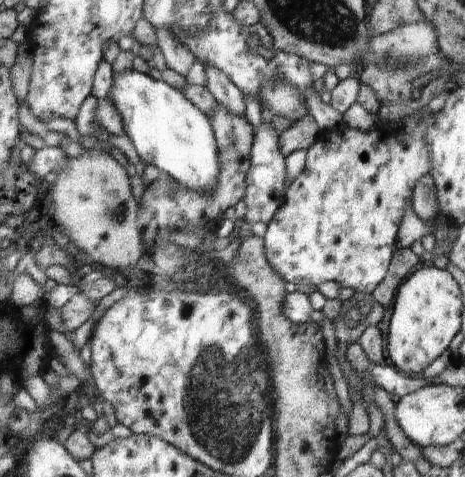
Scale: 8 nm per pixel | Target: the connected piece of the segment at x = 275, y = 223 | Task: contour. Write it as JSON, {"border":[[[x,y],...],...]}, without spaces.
{"border":[[[423,108],[417,112],[418,127],[416,131],[404,137],[404,140],[401,142],[396,140],[395,133],[383,136],[377,130],[361,132],[360,130],[352,129],[347,124],[343,124],[342,127],[337,126],[328,132],[322,133],[313,145],[306,150],[305,168],[288,186],[284,194],[283,204],[281,204],[276,214],[268,222],[266,233],[262,238],[269,266],[283,277],[284,282],[293,282],[297,286],[301,286],[301,284],[305,284],[305,286],[309,286],[309,284],[317,286],[322,282],[327,282],[327,280],[333,280],[333,282],[337,282],[341,287],[348,286],[349,288],[354,288],[355,291],[364,292],[365,294],[372,294],[375,288],[379,286],[379,283],[385,278],[387,269],[391,264],[391,259],[397,250],[398,226],[400,225],[406,206],[410,204],[413,187],[425,173],[431,172],[431,149],[428,148],[428,143],[424,138],[427,127],[432,125],[434,114],[426,110],[427,108]]]}

